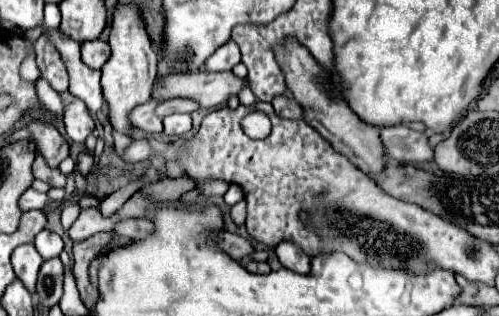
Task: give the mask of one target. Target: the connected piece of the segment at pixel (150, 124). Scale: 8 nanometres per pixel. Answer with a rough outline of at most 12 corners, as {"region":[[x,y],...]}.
{"region":[[155,100],[135,106],[129,122],[143,132],[163,132]]}

